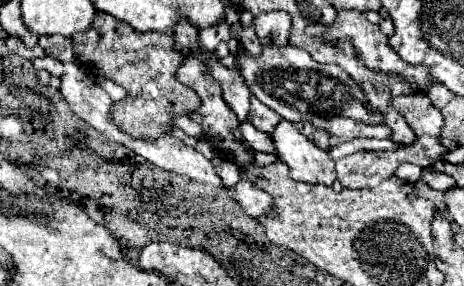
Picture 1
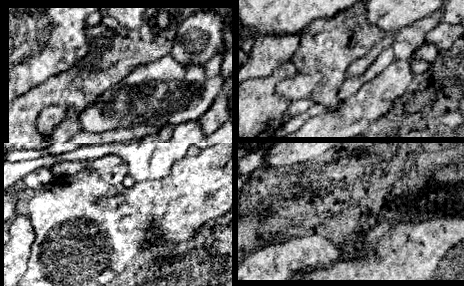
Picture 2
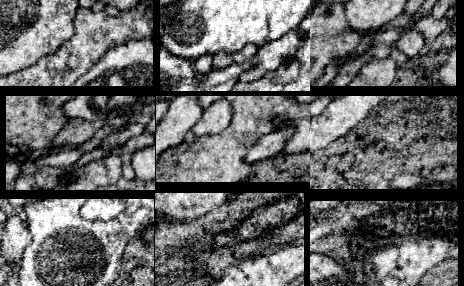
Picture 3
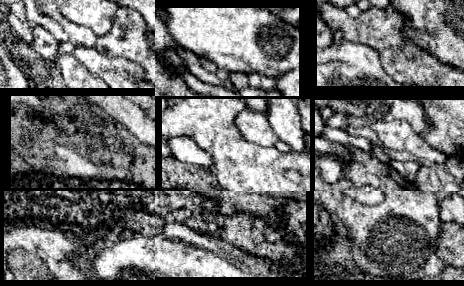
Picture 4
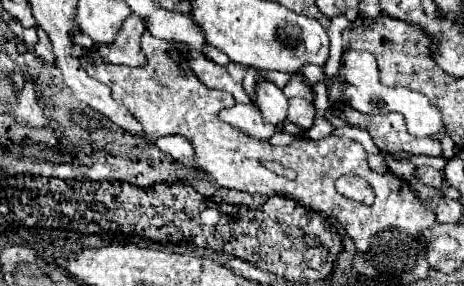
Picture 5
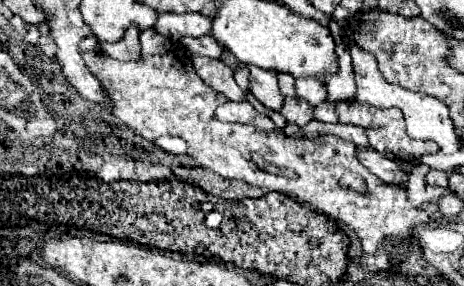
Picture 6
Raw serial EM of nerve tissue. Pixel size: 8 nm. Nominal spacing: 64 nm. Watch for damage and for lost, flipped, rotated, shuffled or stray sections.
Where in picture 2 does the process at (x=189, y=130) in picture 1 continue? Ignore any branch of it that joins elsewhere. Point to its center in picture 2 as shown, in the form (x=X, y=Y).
(x=295, y=108)

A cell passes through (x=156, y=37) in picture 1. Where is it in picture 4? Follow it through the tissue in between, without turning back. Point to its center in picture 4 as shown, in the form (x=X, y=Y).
(x=128, y=37)

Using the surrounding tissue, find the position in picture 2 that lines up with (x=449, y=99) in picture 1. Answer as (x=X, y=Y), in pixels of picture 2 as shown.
(x=22, y=107)

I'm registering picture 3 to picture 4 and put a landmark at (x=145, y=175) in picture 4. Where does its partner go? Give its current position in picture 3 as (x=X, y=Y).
(x=320, y=176)

